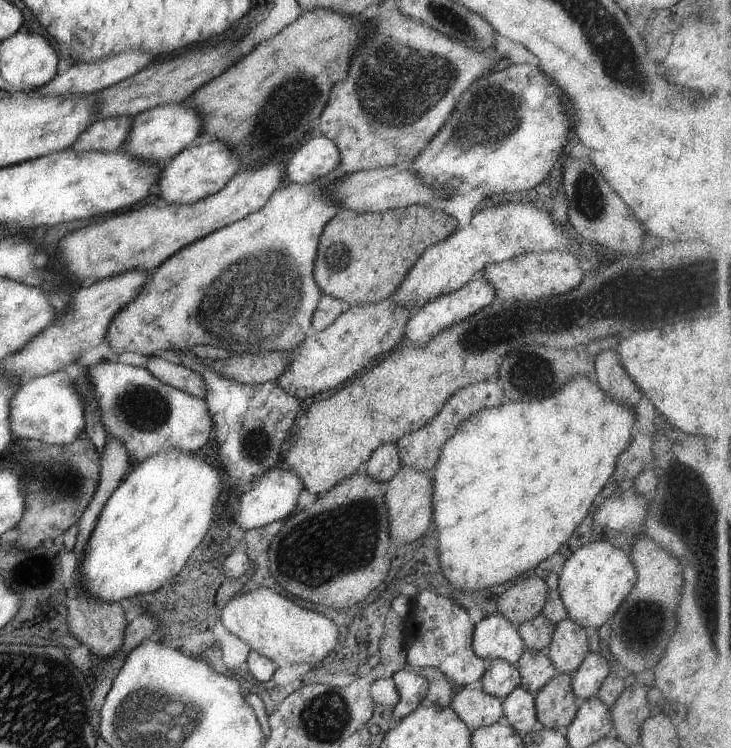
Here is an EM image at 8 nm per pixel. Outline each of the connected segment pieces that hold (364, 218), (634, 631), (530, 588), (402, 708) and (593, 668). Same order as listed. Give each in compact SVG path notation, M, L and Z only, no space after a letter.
M411 203L402 207L395 207L382 213L354 213L345 209L339 209L323 226L314 260L314 281L321 289L323 295L332 296L334 299L348 302L349 305L377 302L391 296L392 292L398 287L403 280L406 272L412 267L412 264L418 259L418 256L432 244L445 240L455 230L459 229L458 222L450 215L445 214L441 207L432 204Z
M645 536L639 538L633 544L628 558L634 566L636 581L608 622L610 624L610 635L606 643L607 650L614 660L619 662L628 673L636 675L645 668L653 670L654 664L657 664L657 661L665 652L665 647L676 627L675 608L682 593L683 577L678 560Z
M525 575L505 586L497 599L496 609L517 628L541 612L547 593L544 578Z
M409 666L394 672L391 678L399 697L392 716L400 719L413 712L421 704L426 695L428 682L417 669Z
M588 652L581 664L571 672L571 690L578 702L595 696L602 680L609 674L607 662L598 652Z

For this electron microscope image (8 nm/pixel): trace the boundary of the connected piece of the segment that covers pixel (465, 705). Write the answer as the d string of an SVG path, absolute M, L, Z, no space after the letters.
M462 687L452 696L450 707L469 730L497 723L502 716L501 700L480 690Z

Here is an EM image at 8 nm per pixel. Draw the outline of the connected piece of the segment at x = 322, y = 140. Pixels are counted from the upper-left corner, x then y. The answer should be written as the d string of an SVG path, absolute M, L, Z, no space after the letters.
M323 135L307 138L293 150L287 168L283 170L284 180L299 184L312 183L335 170L339 163L340 152L332 140Z

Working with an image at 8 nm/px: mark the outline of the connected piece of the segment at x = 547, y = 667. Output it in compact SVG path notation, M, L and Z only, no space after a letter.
M524 647L515 665L520 674L519 685L533 696L541 686L557 673L543 650L533 651Z

